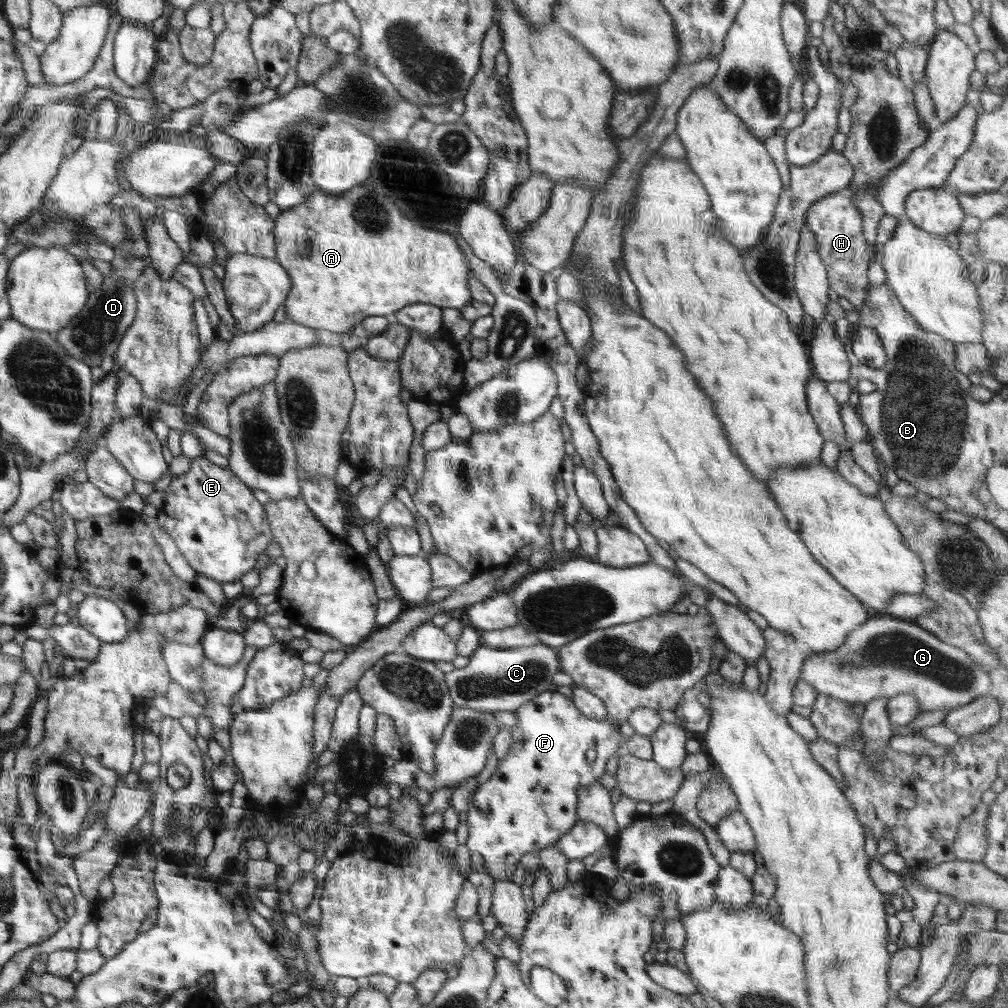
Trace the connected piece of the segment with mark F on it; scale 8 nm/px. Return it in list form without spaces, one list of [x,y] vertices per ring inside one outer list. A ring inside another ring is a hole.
[[[546,690],[535,696],[532,700],[522,705],[520,709],[516,710],[517,723],[510,728],[510,732],[513,738],[512,746],[508,751],[508,754],[504,758],[498,758],[497,769],[490,775],[490,778],[478,786],[473,796],[473,801],[470,802],[467,808],[467,825],[469,828],[469,835],[467,838],[467,847],[470,851],[479,852],[485,860],[485,870],[489,876],[494,880],[510,881],[513,878],[513,872],[515,866],[518,864],[523,854],[527,852],[534,852],[542,850],[547,844],[556,843],[557,840],[565,833],[568,832],[578,821],[576,814],[577,790],[580,787],[588,786],[590,783],[599,780],[605,772],[606,762],[610,756],[615,754],[621,755],[624,752],[623,738],[619,732],[615,729],[614,724],[610,719],[605,721],[599,721],[596,719],[588,718],[584,716],[576,706],[574,706],[572,699],[557,690],[549,691]]]

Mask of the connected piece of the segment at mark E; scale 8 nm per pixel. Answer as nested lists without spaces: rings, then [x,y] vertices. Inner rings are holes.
[[[203,457],[191,460],[188,472],[174,477],[169,485],[155,518],[170,533],[195,574],[224,584],[240,580],[256,567],[258,556],[273,536],[264,506],[256,500],[252,488],[229,469]]]

